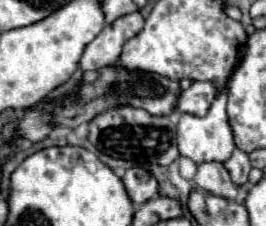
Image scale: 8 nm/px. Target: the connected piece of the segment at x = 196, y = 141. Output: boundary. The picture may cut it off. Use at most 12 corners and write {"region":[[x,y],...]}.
{"region":[[220,93],[204,117],[182,113],[178,149],[194,163],[228,161],[236,143]]}

